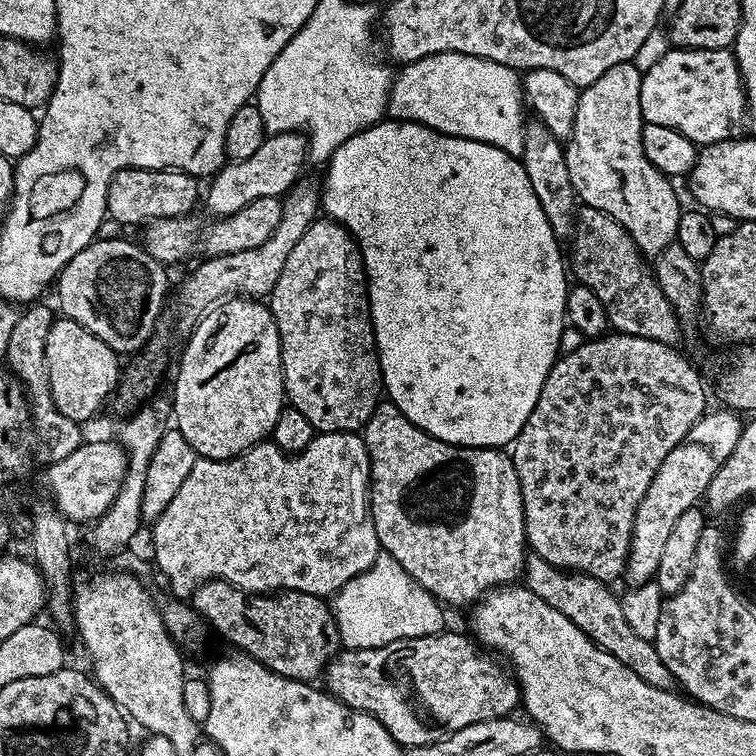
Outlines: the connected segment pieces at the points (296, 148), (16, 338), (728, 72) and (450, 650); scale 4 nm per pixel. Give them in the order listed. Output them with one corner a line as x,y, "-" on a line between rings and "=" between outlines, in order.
278,132
265,135
262,146
250,158
233,160
225,163
224,167
211,177
206,188
208,208
213,217
219,218
238,214
242,206
250,206
250,202
258,202
258,198
271,196
283,197
292,191
300,171
304,168
304,159
309,159
307,136
299,132
=
36,302
25,307
20,312
18,322
14,322
14,330
10,334
4,362
8,370
15,374
19,383
26,387
33,425
37,426
37,434
44,437
44,448
49,456
47,459
56,463
83,444
84,436
82,436
81,423
66,417
57,410
54,406
53,395
50,394
49,371
46,370
45,354
46,336
50,334
53,319
54,313
44,305
44,302
=
673,47
641,75
640,81
640,105
645,124
670,126
670,130
678,130
678,134
690,138
697,146
731,140
739,133
736,132
739,128
745,127
744,83
736,65
735,55
727,48
=
445,630
435,632
433,636
406,638
377,648
341,650
328,661
322,680
328,683
327,691
337,700
378,718
396,743
405,749
433,744
452,732
474,726
474,722
511,717
515,713
512,711
521,707
520,686
515,675
499,659
489,655
475,639
465,636

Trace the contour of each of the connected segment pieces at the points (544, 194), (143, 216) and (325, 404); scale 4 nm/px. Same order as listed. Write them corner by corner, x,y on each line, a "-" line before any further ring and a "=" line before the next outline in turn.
532,118
524,126
524,155
522,163
526,170
526,178
530,178
530,186
534,186
534,195
546,214
546,222
554,230
558,238
568,238
572,235
572,226
576,222
578,197
574,186
570,182
570,170
566,170
564,144
550,130
546,130
544,123
=
127,168
118,170
118,174
110,182
106,212
111,219
121,226
140,224
147,226
153,220
187,216
193,211
196,199
201,199
202,184
197,177
188,172
180,172
176,168
=
317,218
298,238
298,246
290,250
286,258
286,266
282,266
282,274
278,274
278,282
270,293
270,307
272,317
278,326
280,335
280,365
284,371
284,394
287,403
298,409
310,421
310,426
322,432
355,432
359,433
366,426
370,414
374,414
376,405
382,400
382,377
380,374
380,355
376,349
376,335
372,329
372,311
368,308
368,278
364,275
364,259
360,248
351,232
347,232
344,225
337,224
331,218

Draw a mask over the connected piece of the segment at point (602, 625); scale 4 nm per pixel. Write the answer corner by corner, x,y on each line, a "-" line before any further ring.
535,554
527,557
522,580
531,592
542,598
542,602
566,614
566,618
570,618
570,622
574,622
578,630
585,632
602,650
614,654
614,658
618,658
622,666
630,666
630,670
634,670
634,674
638,674
642,682
650,682
650,686
659,688
673,687
674,681
670,670
666,670
666,662
658,658
655,643
646,638
638,638
638,634
634,634
634,629
622,614
620,596
612,593
608,589
611,587
605,581
583,574
565,574

